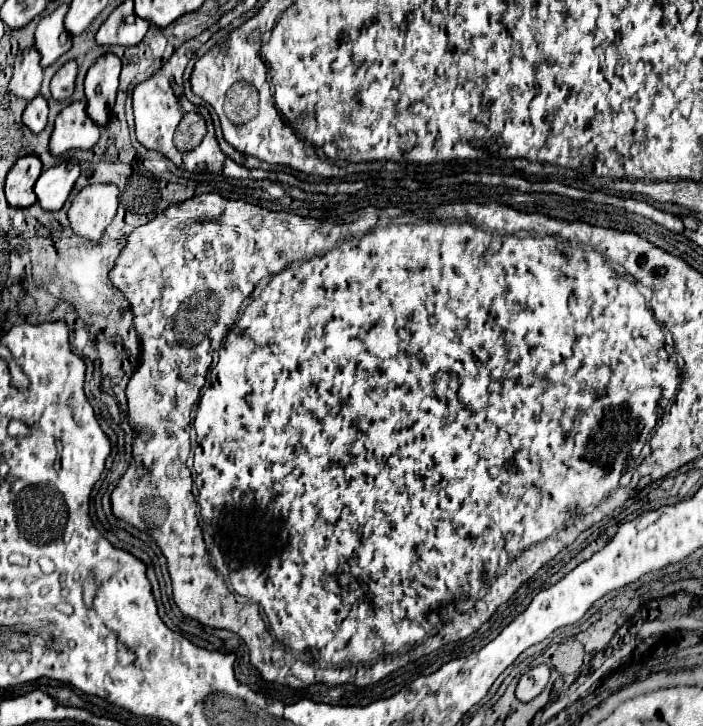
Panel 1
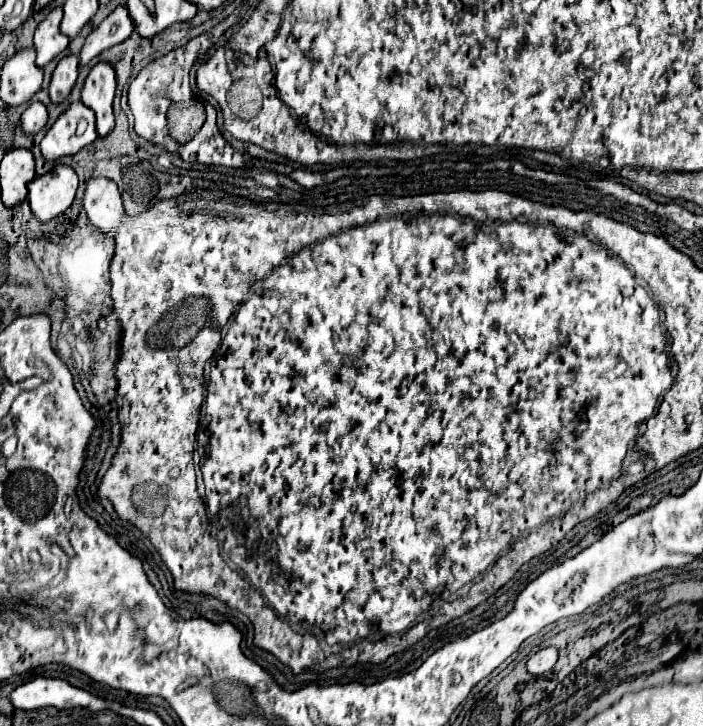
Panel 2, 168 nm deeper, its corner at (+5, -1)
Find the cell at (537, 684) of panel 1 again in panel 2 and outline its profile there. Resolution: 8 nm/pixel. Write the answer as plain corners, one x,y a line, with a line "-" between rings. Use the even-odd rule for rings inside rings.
548,646
538,650
530,660
528,660
528,672
532,672
532,676
540,676
546,674
548,670
552,670
552,666
558,660
558,648
556,646

